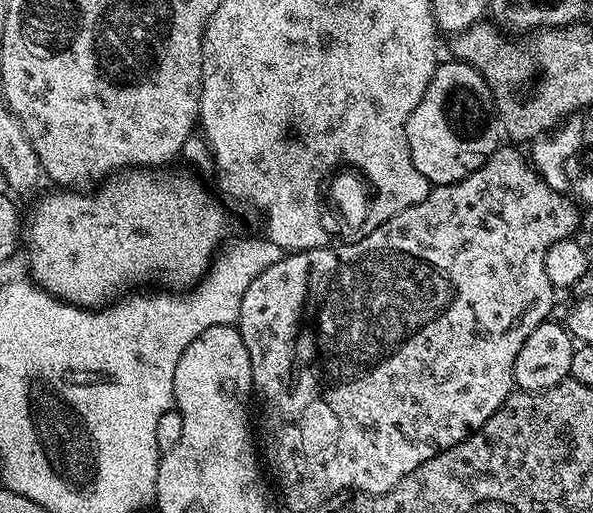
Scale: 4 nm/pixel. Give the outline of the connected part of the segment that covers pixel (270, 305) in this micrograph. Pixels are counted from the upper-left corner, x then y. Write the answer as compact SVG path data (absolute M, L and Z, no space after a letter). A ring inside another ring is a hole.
M302 253L283 254L276 265L268 265L244 293L244 302L240 304L240 317L236 324L240 337L244 337L244 346L248 348L248 357L252 361L254 386L262 383L257 391L267 402L290 393L291 382L296 375L294 350L298 347L298 326L302 323L302 314L308 304L308 259Z

